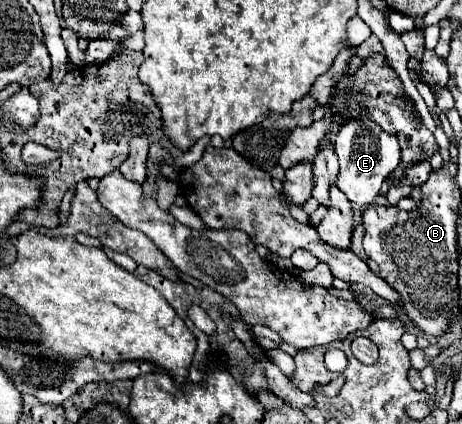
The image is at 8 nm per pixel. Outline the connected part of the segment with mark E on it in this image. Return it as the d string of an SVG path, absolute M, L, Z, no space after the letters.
M348 121L338 131L338 137L334 139L334 149L340 159L340 173L336 179L336 187L348 197L348 201L352 201L358 207L374 203L374 197L378 195L386 175L400 161L396 137L388 137L388 133L382 133L378 125L370 125L370 121Z

